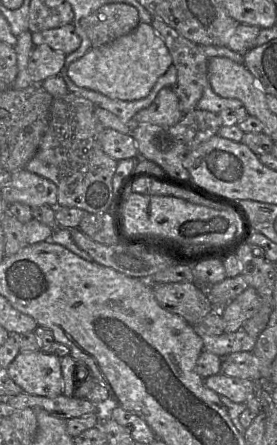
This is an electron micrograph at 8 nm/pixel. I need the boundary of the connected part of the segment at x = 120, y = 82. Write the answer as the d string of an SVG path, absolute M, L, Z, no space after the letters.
M139 23L130 33L108 44L91 47L81 58L72 62L68 77L78 87L123 101L146 97L156 81L172 66L172 57L163 39L150 24Z

